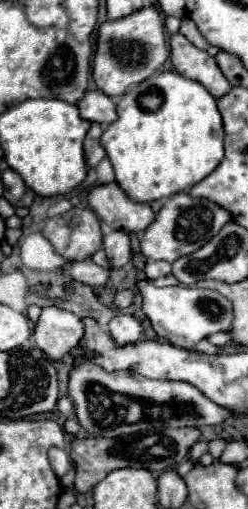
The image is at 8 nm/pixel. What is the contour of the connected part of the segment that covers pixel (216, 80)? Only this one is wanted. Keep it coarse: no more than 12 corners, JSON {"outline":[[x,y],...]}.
{"outline":[[171,35],[171,63],[215,99],[231,89],[215,57]]}

